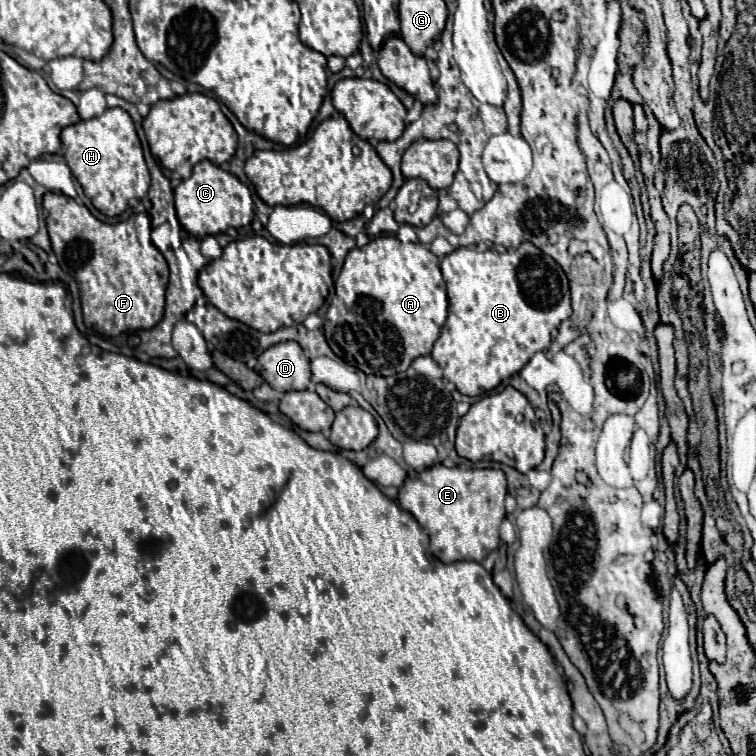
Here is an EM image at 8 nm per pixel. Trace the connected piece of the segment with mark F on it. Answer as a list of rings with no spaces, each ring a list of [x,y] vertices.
[[[46,192],[44,208],[50,212],[48,234],[64,272],[74,274],[80,286],[84,322],[102,336],[118,336],[128,330],[154,328],[164,316],[168,264],[151,240],[147,213],[130,216],[126,222],[106,224],[90,214],[84,204],[64,194]]]

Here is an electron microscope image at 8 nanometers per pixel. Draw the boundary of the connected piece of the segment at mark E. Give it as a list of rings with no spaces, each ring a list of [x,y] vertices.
[[[434,464],[422,472],[414,472],[406,478],[404,486],[400,488],[398,502],[402,510],[410,512],[422,530],[430,538],[432,555],[440,558],[444,564],[458,562],[458,560],[484,560],[490,552],[494,552],[500,544],[498,528],[506,516],[504,512],[504,498],[507,496],[506,476],[498,468],[470,468],[462,470],[459,466],[446,467],[444,464]]]

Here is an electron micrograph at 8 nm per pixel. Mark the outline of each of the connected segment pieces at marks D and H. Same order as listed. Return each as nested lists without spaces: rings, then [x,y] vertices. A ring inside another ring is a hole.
[[[280,342],[258,356],[254,368],[276,392],[306,390],[312,378],[310,360],[296,342]]]
[[[108,108],[102,116],[66,126],[60,134],[62,154],[84,194],[106,216],[120,216],[132,198],[142,198],[150,186],[150,174],[132,118],[122,108]]]

